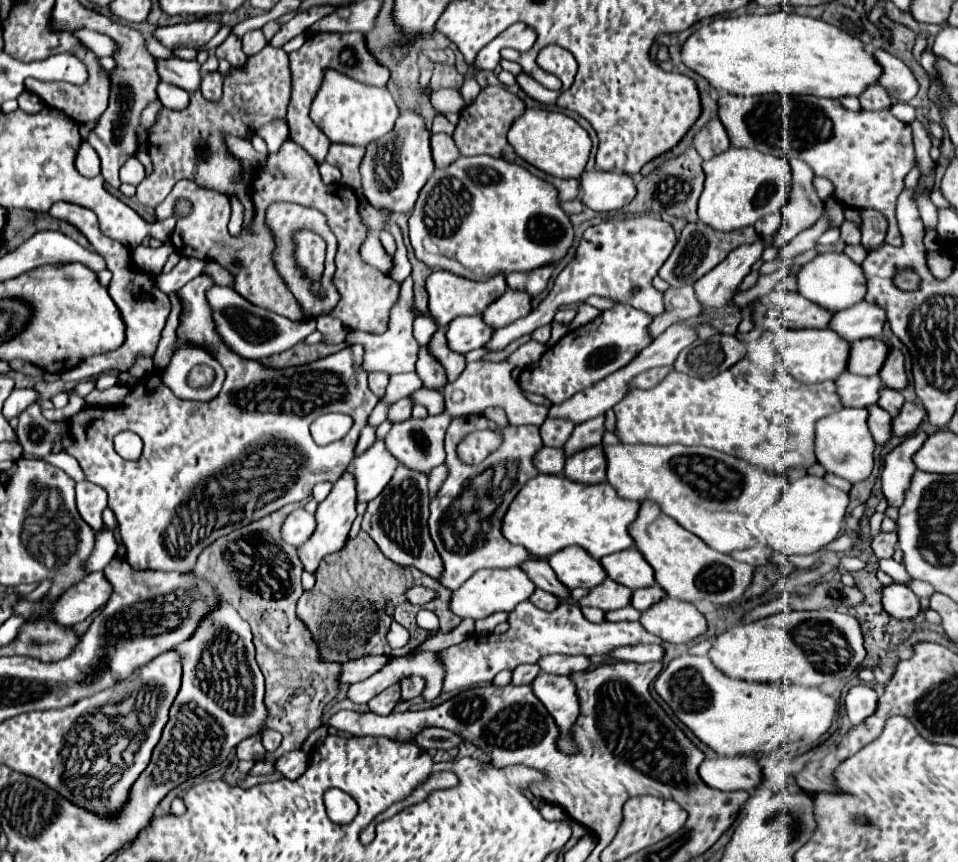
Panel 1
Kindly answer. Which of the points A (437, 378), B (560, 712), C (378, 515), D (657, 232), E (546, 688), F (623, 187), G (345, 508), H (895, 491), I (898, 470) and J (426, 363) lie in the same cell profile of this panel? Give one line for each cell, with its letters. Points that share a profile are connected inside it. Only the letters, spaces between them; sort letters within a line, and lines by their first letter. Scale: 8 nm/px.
A J
B E
C
D
F
G
H I

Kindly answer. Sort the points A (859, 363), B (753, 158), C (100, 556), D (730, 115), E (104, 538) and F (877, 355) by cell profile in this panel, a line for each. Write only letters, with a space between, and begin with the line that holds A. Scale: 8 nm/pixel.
A F
B
C E
D

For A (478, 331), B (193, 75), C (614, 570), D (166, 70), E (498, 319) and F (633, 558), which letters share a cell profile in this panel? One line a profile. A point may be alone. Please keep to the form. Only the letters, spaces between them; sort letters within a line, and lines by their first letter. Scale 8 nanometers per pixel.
A
B D
C F
E

